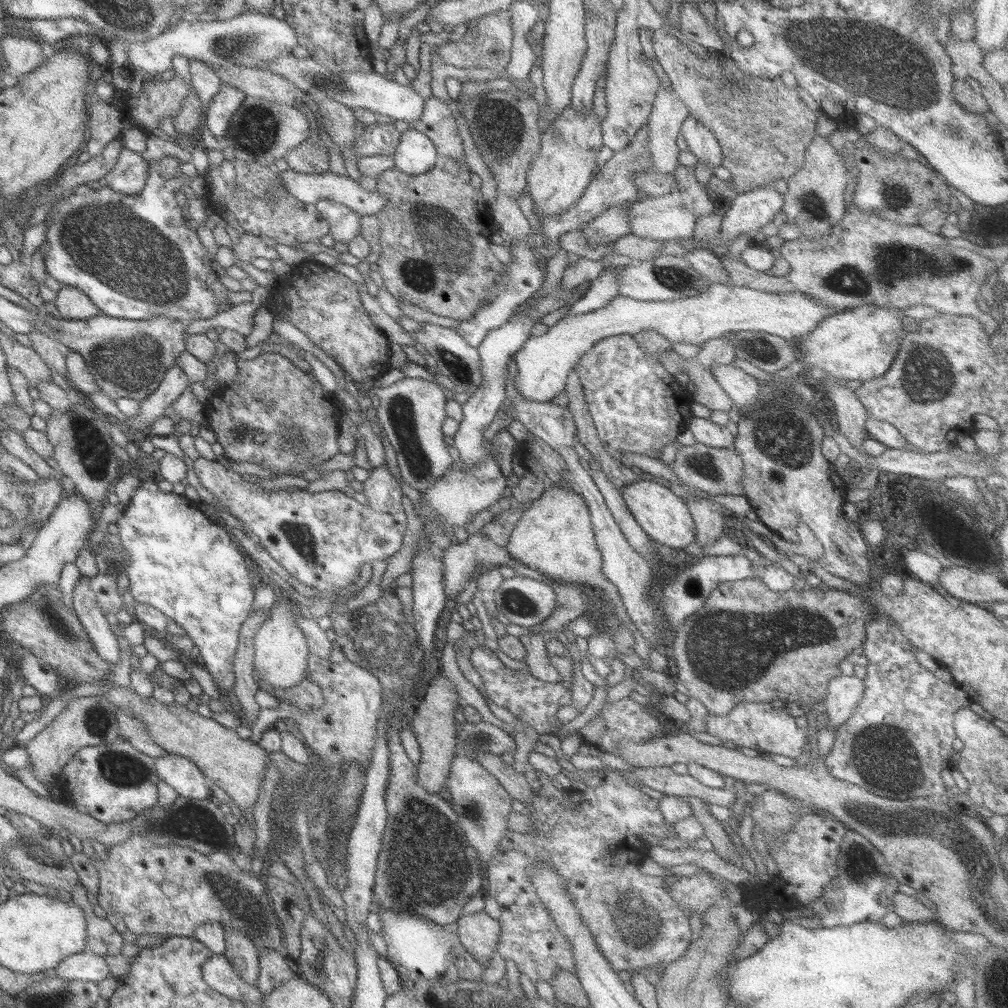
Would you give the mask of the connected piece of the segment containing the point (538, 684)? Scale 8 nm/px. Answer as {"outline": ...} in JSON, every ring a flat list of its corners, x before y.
{"outline":[[490,645,486,648,474,647,469,661,481,678,487,698,492,700,495,706,505,708,537,734,553,735,561,728,562,724,557,721,555,714,561,706,569,705,571,702,572,696,569,696,567,682,540,681,526,670,512,671,497,659,495,653,490,650]]}

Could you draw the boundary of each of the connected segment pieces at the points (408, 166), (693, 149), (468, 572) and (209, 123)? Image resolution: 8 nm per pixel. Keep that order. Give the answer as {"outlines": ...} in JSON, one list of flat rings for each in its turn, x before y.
{"outlines":[[[407,129,400,137,391,155,392,167,408,175,418,175,433,168,436,150,433,143,420,132]],[[693,116,685,117,681,123,679,135,684,138,685,150,691,152,697,162,703,162,703,164,713,167,720,165,722,154,714,134]],[[475,533,467,537,465,543,453,539,451,547,440,551,441,576,443,592,447,599,455,599,475,575,477,564,489,568,507,566,520,574,524,572,511,558,504,547,497,546,493,541]],[[220,84,217,94,211,97,204,111,204,122,207,130,222,143,222,136,227,128,229,118,237,110,246,96,227,84]]]}

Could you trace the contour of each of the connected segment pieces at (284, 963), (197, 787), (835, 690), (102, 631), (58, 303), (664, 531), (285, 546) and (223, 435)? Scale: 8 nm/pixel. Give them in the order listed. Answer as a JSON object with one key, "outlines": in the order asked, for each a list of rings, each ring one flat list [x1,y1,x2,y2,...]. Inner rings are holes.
{"outlines":[[[260,948,255,987,261,994,269,994,293,976,295,976,294,963,289,961,282,952]],[[168,753,153,760,155,776,178,797,191,800,210,798,207,779,189,760]],[[839,674,829,679,826,697,822,700,825,707,826,724,832,728,834,736,837,730,851,716,853,707,863,694,864,684,855,675]],[[81,575,74,584,72,606,72,613,78,618,96,655,109,664,116,663,119,660,119,645,107,625,104,614,95,606,87,576]],[[62,286,52,302,63,320,89,320,101,314,87,296,71,287]],[[638,478,624,486,621,495,635,522,651,540,675,550,694,542,694,522,686,505,659,481]],[[202,457,193,461,191,470,201,486,219,501,217,510,231,514,249,528,267,554,303,586,337,592,358,578,363,564,371,565,375,560,386,562,401,546,405,532,402,492,385,463,370,469,367,475,365,505,336,490,266,492,259,483,247,482,239,473]],[[261,352,258,356,255,356,255,358,251,358,251,360,238,359,236,360,236,367,237,374,234,376,232,384,225,389,215,391,214,395,207,402,202,403,206,425,211,432,213,432,213,435,215,435,216,442,222,446,224,457,227,458,227,460,232,460,233,462,253,462,253,464,257,464,257,466,261,468,277,472,275,476,281,474,283,474,283,476,295,476,298,472,305,472,311,468,317,468,318,464,321,464,321,462,339,452,336,439,339,430,338,417,340,410,333,400,333,394,321,389,321,385,317,383,311,371,301,371,299,368,293,366,289,360,283,358,283,356,279,354,269,354,269,352]]]}

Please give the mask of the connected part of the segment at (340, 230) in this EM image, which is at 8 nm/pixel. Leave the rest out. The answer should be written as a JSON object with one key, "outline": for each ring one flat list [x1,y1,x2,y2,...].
{"outline":[[319,199,312,204,315,210,327,221,334,242,348,243,358,235,358,214,346,206]]}

